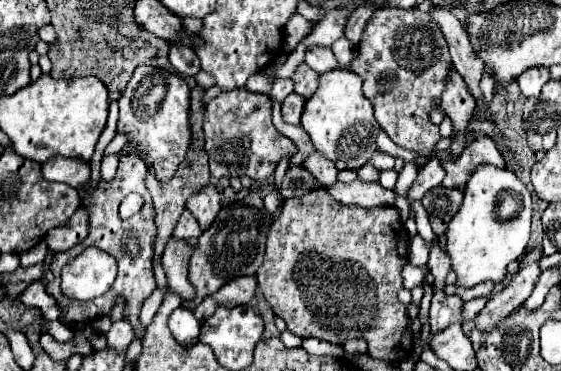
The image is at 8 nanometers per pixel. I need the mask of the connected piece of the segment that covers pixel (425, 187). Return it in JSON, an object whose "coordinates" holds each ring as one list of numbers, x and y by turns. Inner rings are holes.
{"coordinates":[[434,155,434,157,430,157,430,161,420,169,420,173,418,173,412,189,408,191,408,195,410,195,412,199,418,199,418,201,420,201,422,195,424,195,426,191,430,191,432,187,440,185,444,177,446,177,446,171,444,171,440,159]]}

